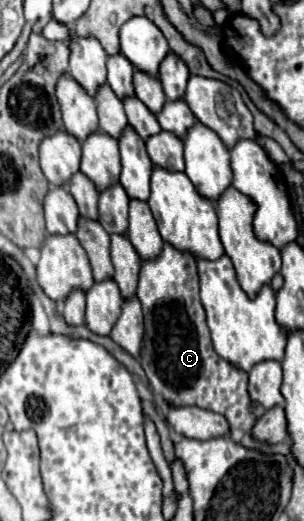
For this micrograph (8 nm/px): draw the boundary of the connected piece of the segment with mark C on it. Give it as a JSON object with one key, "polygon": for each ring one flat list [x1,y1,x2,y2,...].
{"polygon":[[164,242,156,258,140,262,136,296,144,312,144,338,138,360,154,392,164,400,172,400,172,404,196,404,222,414,234,432,250,432,258,418,248,394,248,372,218,356,212,346,198,296,194,256]]}

